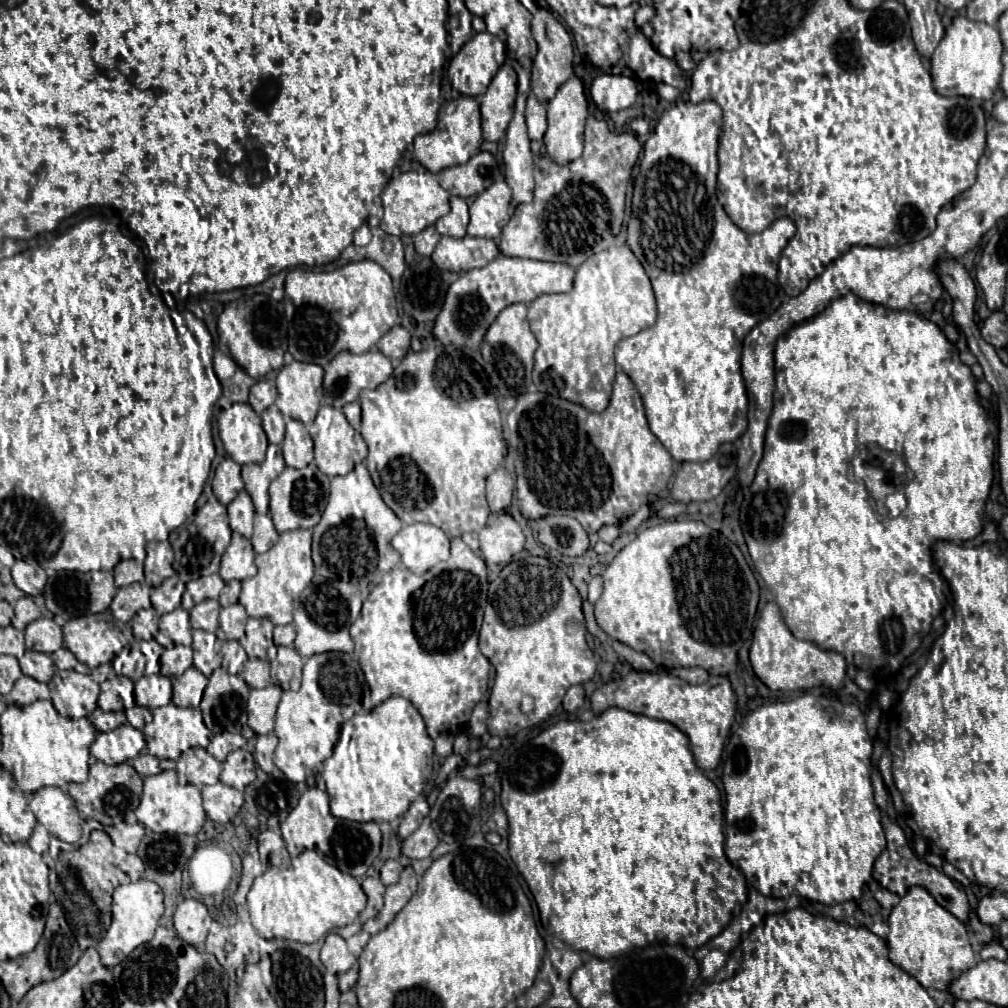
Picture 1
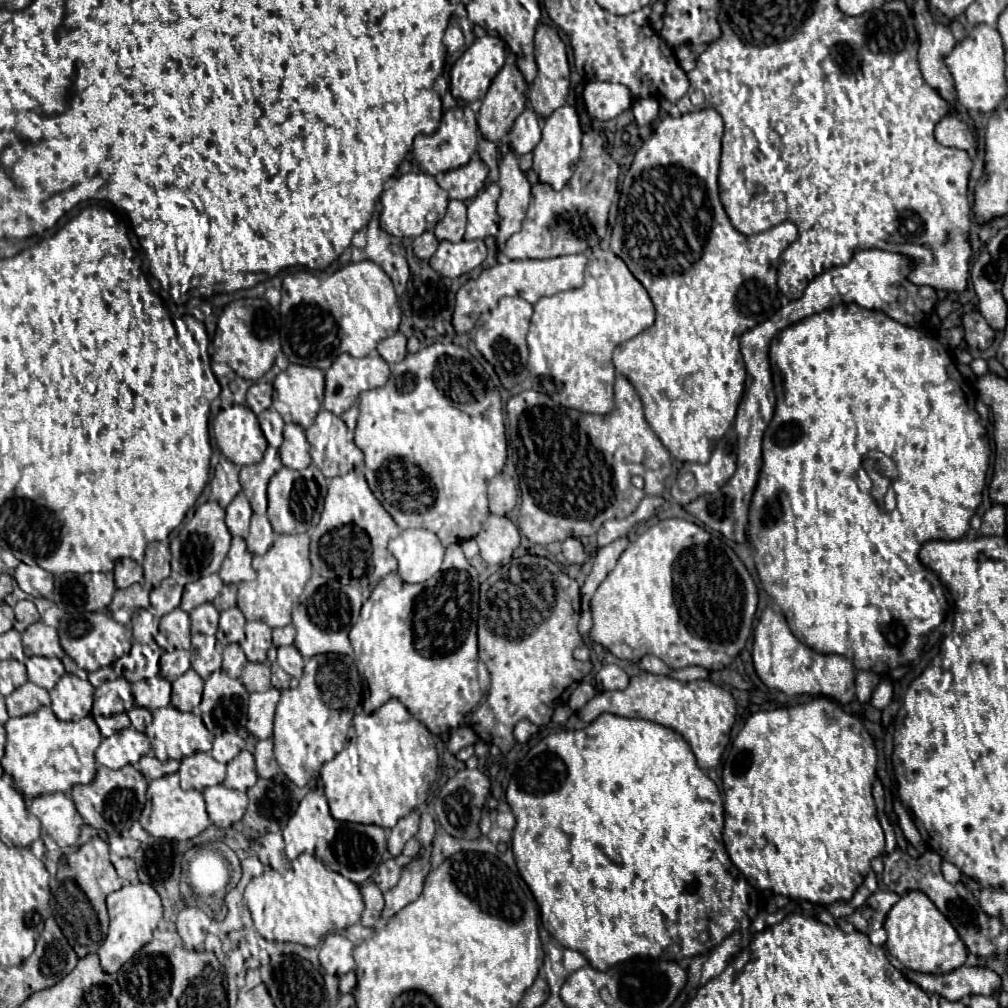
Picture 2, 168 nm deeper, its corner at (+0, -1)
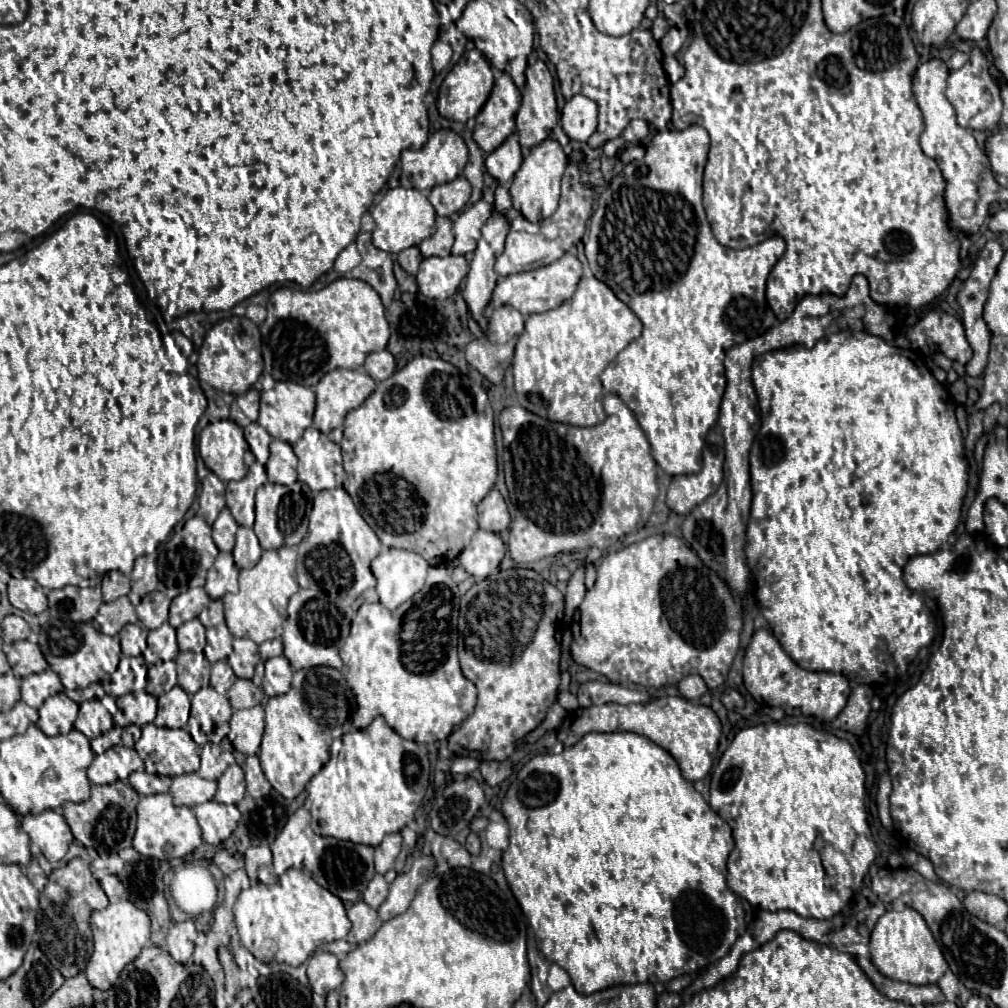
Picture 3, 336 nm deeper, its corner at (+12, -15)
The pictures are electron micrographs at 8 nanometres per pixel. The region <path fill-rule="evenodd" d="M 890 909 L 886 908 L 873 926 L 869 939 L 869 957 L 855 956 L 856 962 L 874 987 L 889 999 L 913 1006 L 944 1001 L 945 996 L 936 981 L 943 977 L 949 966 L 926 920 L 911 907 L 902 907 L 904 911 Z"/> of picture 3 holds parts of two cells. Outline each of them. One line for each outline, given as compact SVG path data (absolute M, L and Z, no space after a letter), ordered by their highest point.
M904 906L904 911L890 911L879 917L869 939L869 958L876 969L889 979L911 983L911 985L936 984L949 969L948 962L924 917L911 907Z
M855 956L855 958L862 971L872 981L874 987L878 988L878 991L881 991L889 999L902 1001L902 1003L907 1002L907 1004L913 1006L940 1003L945 1000L944 994L936 984L911 985L911 983L894 981L894 979L882 975L869 957Z

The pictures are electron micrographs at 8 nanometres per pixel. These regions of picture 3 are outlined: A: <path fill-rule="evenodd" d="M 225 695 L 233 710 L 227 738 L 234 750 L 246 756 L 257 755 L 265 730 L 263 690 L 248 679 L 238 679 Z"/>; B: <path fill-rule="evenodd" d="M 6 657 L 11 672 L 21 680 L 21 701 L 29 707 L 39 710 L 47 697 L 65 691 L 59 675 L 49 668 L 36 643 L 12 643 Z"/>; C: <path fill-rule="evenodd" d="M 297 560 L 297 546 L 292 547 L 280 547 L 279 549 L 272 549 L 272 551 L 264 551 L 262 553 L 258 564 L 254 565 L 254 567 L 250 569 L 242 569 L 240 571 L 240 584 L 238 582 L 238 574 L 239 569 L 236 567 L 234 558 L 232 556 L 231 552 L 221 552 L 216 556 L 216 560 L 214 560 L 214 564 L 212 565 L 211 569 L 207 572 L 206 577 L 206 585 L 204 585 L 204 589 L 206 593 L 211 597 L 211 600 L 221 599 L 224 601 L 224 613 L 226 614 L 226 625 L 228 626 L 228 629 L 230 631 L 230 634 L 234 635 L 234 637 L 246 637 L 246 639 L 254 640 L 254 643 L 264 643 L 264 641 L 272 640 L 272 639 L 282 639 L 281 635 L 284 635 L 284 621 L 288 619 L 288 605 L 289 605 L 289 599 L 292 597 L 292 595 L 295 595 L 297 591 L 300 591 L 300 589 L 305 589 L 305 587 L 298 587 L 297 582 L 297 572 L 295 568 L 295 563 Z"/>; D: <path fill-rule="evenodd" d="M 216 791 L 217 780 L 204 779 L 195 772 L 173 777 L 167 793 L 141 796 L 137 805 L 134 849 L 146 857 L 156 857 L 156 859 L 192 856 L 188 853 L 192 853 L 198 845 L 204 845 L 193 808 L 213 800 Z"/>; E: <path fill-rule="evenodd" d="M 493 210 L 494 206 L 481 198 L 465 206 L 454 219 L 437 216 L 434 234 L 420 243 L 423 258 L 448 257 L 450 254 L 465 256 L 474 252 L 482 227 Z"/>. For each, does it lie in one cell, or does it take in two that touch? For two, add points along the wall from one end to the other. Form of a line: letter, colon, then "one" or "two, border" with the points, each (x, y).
A: two, border (263, 704), (260, 703), (233, 711)
B: two, border (48, 668), (40, 672), (27, 674), (20, 679)
C: two, border (239, 584), (236, 593), (228, 592), (220, 598)
D: two, border (169, 792), (168, 794), (177, 806), (184, 805), (192, 808)
E: two, border (453, 219), (452, 231), (454, 239), (450, 249), (451, 253)

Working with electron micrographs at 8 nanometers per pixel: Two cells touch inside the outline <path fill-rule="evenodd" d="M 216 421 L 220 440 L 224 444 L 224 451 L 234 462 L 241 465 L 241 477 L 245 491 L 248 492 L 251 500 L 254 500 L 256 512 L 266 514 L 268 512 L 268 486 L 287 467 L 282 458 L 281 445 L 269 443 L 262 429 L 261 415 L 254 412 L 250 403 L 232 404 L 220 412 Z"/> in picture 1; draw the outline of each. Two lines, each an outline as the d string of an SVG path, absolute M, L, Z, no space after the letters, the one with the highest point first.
M250 403L232 404L229 408L220 412L216 421L220 440L224 444L224 451L234 462L239 465L246 465L264 461L269 441L264 429L262 429L261 415L254 412L253 408L250 407Z
M269 443L267 449L264 461L241 465L245 491L254 500L254 508L258 514L268 512L268 486L287 467L282 458L281 445Z

